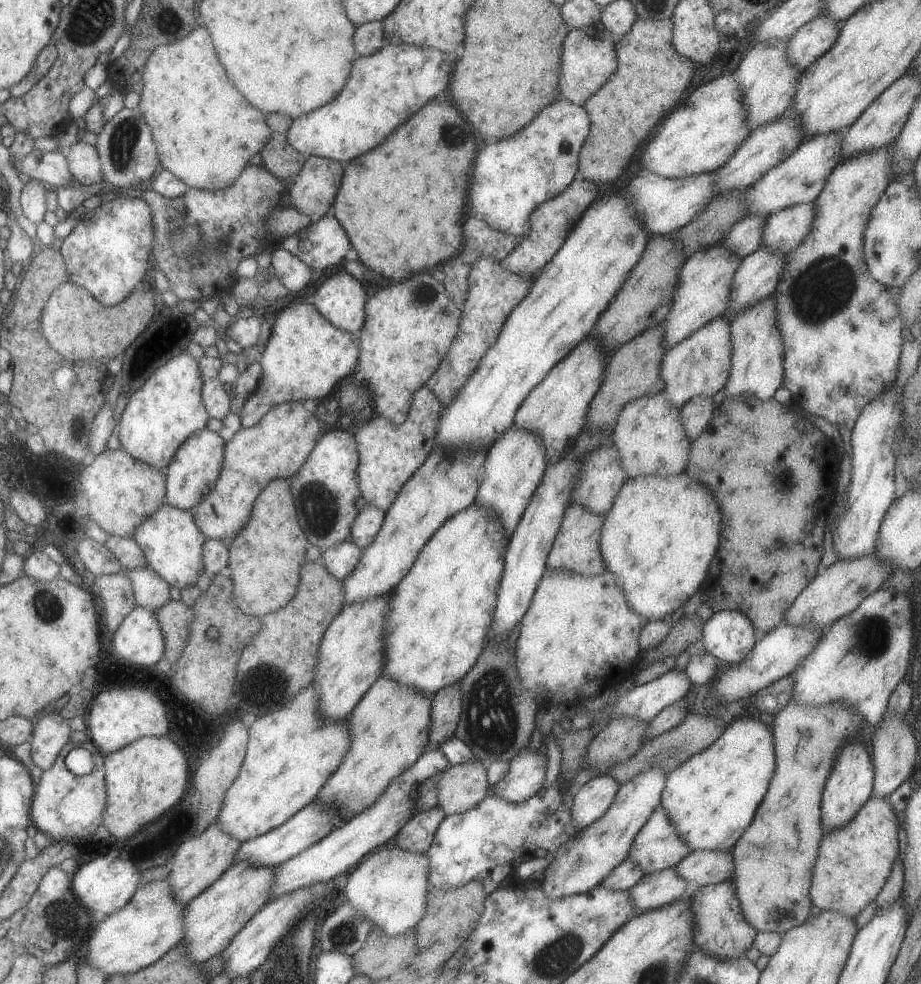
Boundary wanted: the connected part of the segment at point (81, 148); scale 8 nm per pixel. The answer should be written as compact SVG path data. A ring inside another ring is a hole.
M80 141L65 151L64 159L69 162L69 169L74 179L83 185L90 185L104 180L98 149Z

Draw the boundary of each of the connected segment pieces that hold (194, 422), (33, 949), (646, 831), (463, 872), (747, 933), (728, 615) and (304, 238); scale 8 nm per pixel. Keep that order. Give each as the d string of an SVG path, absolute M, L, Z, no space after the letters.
M189 352L156 369L144 386L128 394L126 409L117 426L121 448L136 460L165 471L186 439L207 428L210 416L202 396L204 379L199 362Z
M59 866L50 867L27 906L8 919L6 938L11 940L16 956L32 955L46 966L54 966L66 962L74 948L88 940L98 917L74 894L72 879L73 874L62 871Z
M660 804L636 835L629 857L646 874L674 867L692 851Z
M557 786L542 787L525 801L513 803L490 793L478 806L463 813L446 815L439 824L426 854L430 859L429 886L443 889L461 887L471 880L480 880L487 894L494 892L502 882L515 874L522 862L536 857L536 850L556 852L577 833L577 824L571 813L574 794Z
M732 881L708 885L706 887L691 887L687 894L693 902L695 914L695 944L697 948L708 956L718 960L731 961L744 957L749 948L754 944L757 930L744 916L741 909L735 884Z
M726 609L703 624L703 644L707 653L733 666L746 659L757 643L754 629L747 614Z
M330 213L311 222L304 230L287 236L282 248L313 269L324 270L344 263L344 256L352 246L340 222Z

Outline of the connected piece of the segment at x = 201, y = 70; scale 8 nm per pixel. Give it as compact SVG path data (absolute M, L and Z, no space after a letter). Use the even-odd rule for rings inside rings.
M200 25L181 41L156 47L143 70L144 88L138 108L151 128L161 168L172 172L189 188L205 191L232 186L250 164L248 160L262 152L271 137L267 118L234 88L212 42L209 30Z

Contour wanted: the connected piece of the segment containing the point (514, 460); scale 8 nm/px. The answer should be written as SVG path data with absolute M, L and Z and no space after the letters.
M514 424L500 435L489 448L485 460L485 476L477 490L475 503L488 507L499 516L509 538L526 510L547 467L547 450L542 437L534 431Z

